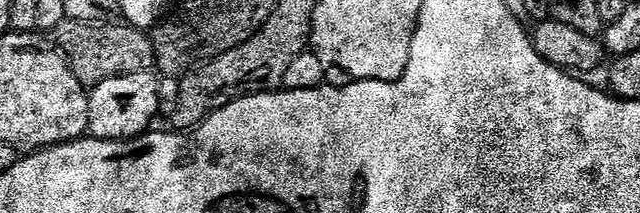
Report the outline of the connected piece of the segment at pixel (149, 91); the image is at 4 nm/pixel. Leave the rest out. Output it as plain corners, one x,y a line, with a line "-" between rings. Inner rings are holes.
154,72
121,75
105,79
89,93
89,133
97,141
130,141
152,128
151,120
159,113
159,81

